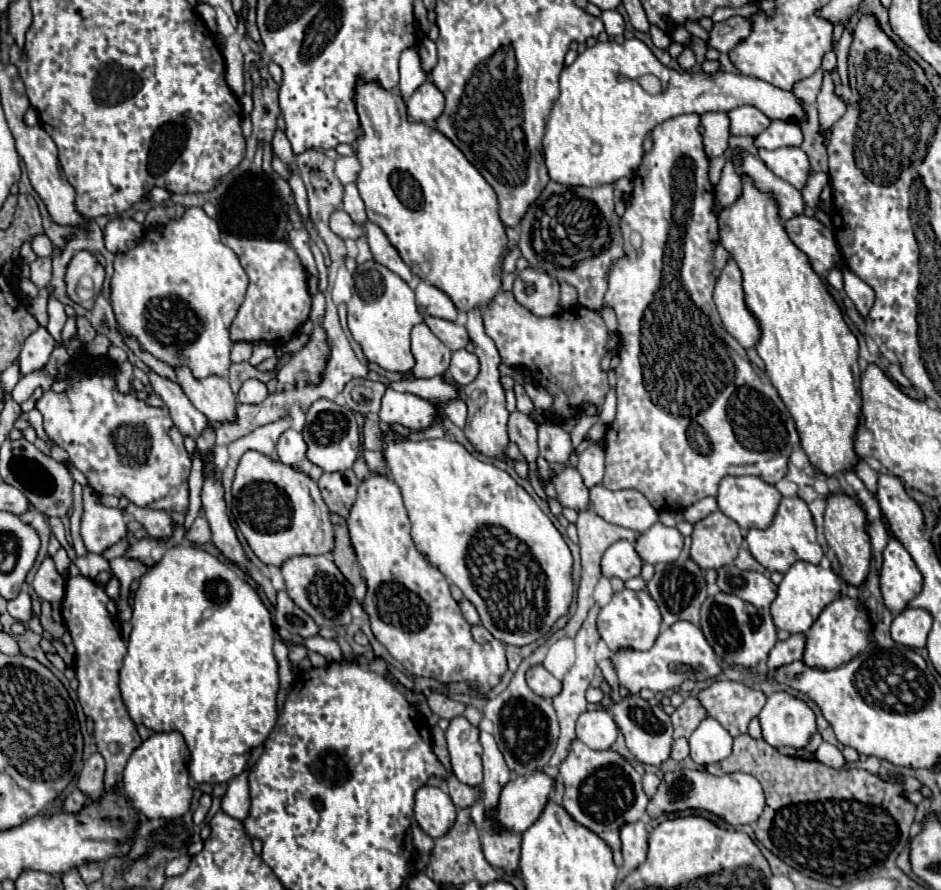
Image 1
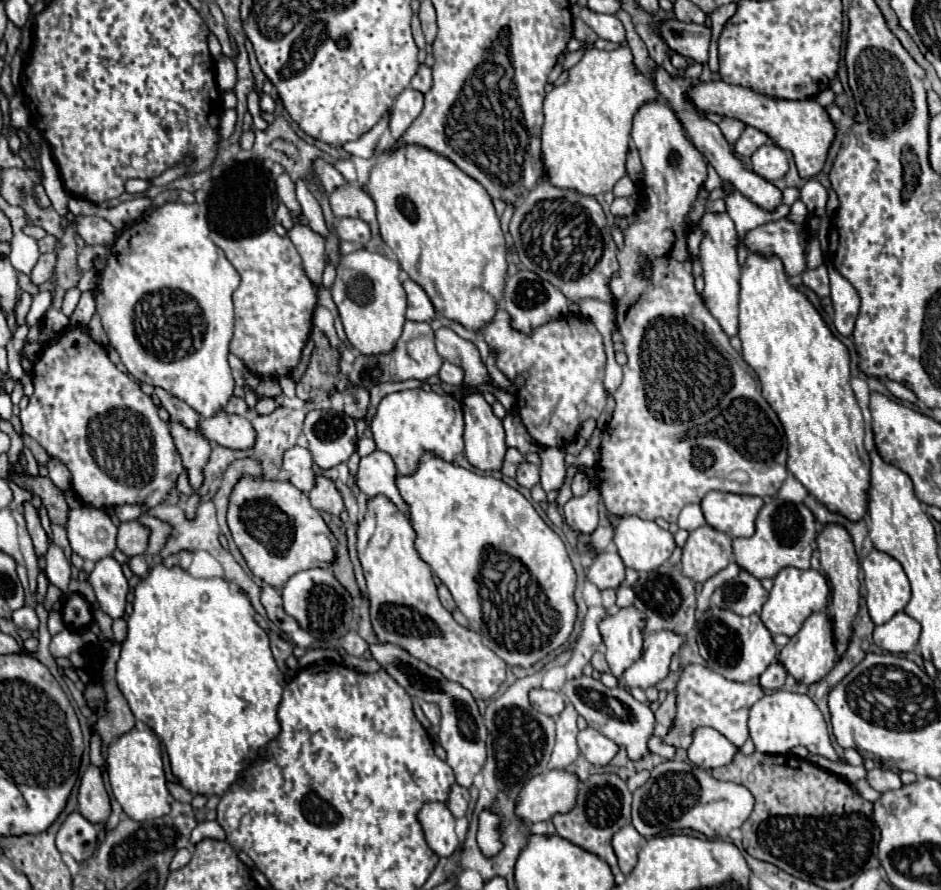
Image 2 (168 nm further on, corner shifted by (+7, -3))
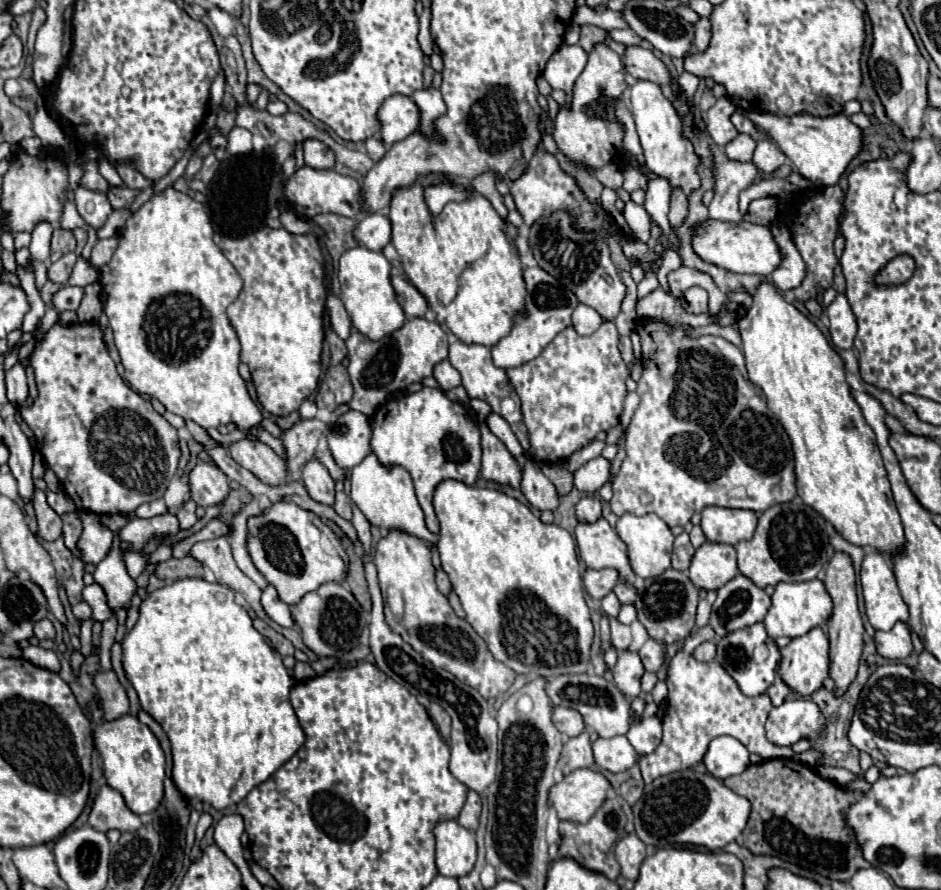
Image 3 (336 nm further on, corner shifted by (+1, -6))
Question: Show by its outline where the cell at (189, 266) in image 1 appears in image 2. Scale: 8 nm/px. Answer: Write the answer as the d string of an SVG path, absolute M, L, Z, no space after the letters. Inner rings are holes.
M170 201L164 203L156 209L150 209L140 221L136 221L132 227L120 231L118 239L112 243L110 247L110 255L106 261L104 271L100 273L100 281L94 289L94 297L96 297L96 311L102 317L102 325L104 331L110 339L110 345L118 351L120 361L124 363L126 371L142 381L148 383L152 387L162 387L166 393L170 393L172 397L184 401L186 405L190 405L196 413L200 413L202 417L214 417L218 415L230 401L230 397L234 395L234 377L232 377L232 369L228 365L228 345L232 341L232 331L234 331L234 307L232 307L232 293L236 291L236 287L240 285L240 275L238 271L230 265L230 261L226 259L224 251L220 247L216 247L210 237L208 237L208 221L206 221L206 211L198 205L198 203L182 203L182 201Z

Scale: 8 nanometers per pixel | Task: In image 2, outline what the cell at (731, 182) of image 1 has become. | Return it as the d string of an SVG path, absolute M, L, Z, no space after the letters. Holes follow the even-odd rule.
M714 189L710 193L710 199L716 201L724 197L726 199L726 211L728 215L732 217L736 229L738 229L738 235L744 237L750 229L758 227L758 225L764 225L768 221L778 221L778 219L784 219L790 211L788 205L778 205L776 209L768 211L768 209L762 209L758 205L754 205L748 197L744 197L742 193L732 193L732 195L726 195L722 189Z

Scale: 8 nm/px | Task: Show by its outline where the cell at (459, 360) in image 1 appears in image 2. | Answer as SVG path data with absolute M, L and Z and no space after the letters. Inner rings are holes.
M444 361L440 371L438 371L438 379L446 385L460 385L462 383L462 369L456 367L454 363L448 363Z

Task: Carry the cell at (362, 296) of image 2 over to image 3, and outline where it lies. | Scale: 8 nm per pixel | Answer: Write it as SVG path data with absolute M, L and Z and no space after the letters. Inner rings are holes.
M356 246L352 250L346 250L340 256L340 286L342 286L342 302L352 318L352 326L368 336L368 340L380 340L388 336L388 332L396 332L396 328L402 328L406 324L406 314L402 306L396 300L396 292L392 286L392 266L386 260L382 252L368 250L364 246Z

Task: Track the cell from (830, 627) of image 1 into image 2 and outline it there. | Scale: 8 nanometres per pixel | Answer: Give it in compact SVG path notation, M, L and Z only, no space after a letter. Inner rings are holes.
M812 613L804 621L804 627L794 637L790 637L788 645L784 645L780 649L778 663L784 665L788 675L792 675L796 681L800 681L804 685L818 683L826 673L830 673L830 669L836 663L836 649L834 649L834 637L832 637L832 623L830 623L828 615Z

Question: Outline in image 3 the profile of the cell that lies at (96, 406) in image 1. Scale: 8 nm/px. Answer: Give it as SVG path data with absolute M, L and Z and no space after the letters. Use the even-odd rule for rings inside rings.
M54 324L30 354L30 366L36 374L38 396L34 404L22 408L20 414L34 432L46 466L58 476L76 508L94 514L128 514L144 502L162 498L180 460L176 428L152 408L150 400L122 380L106 350L98 324Z

